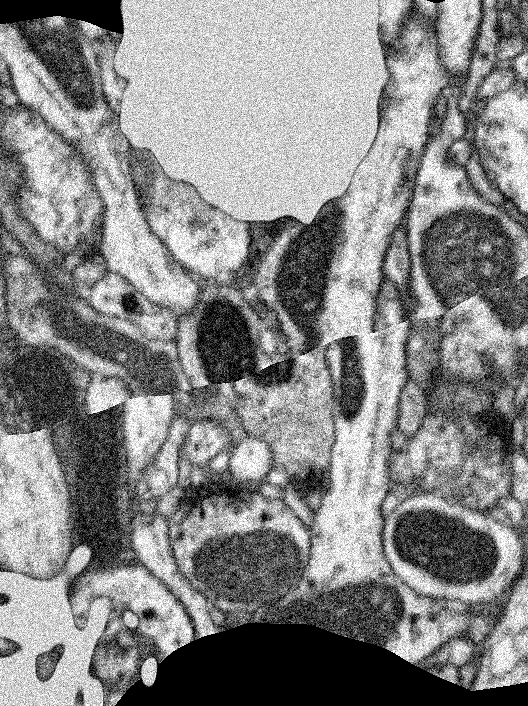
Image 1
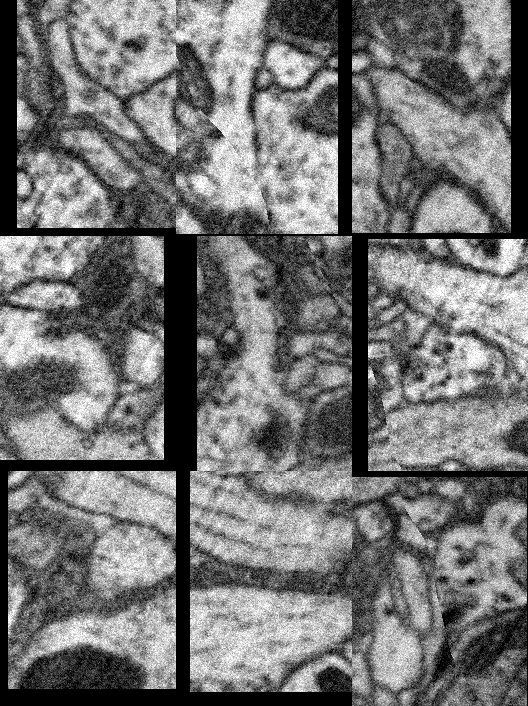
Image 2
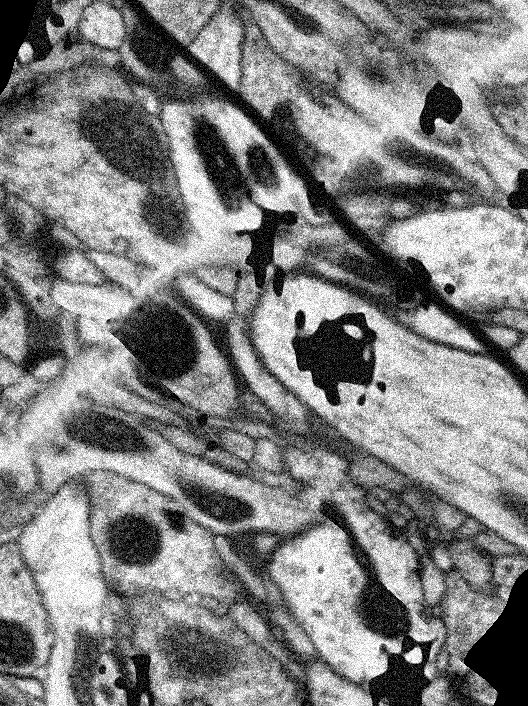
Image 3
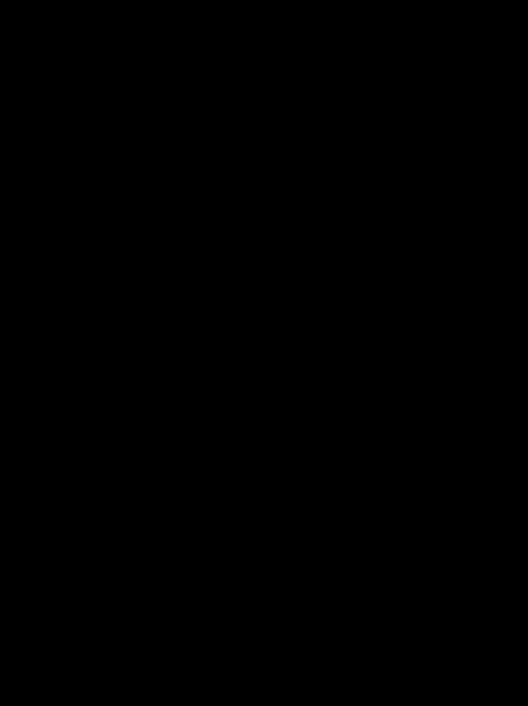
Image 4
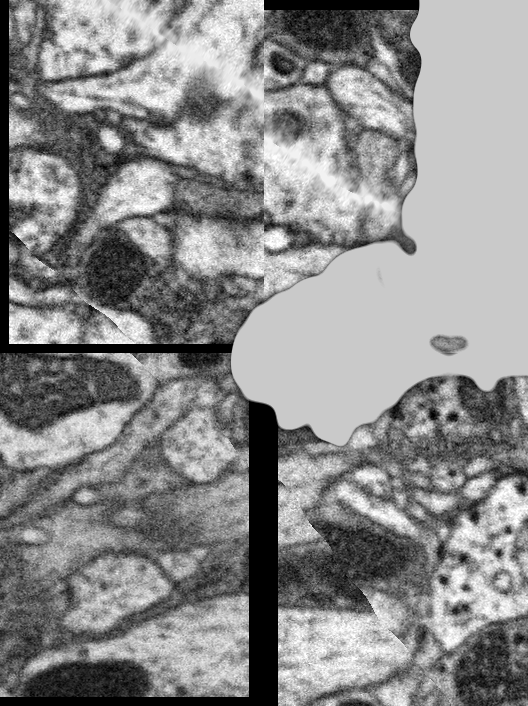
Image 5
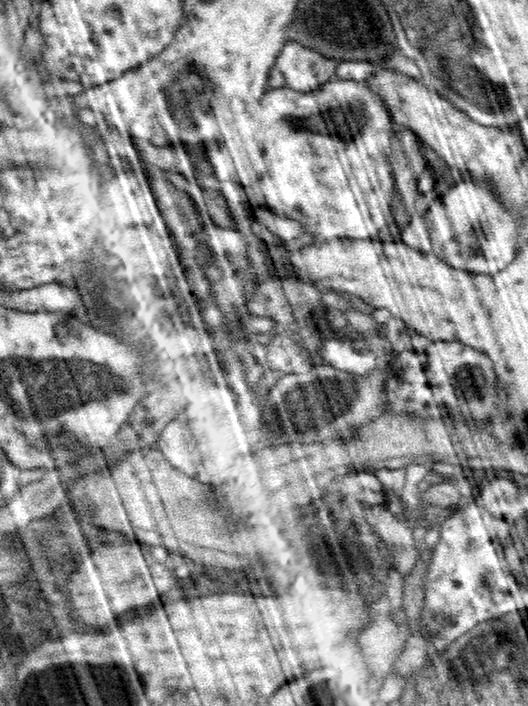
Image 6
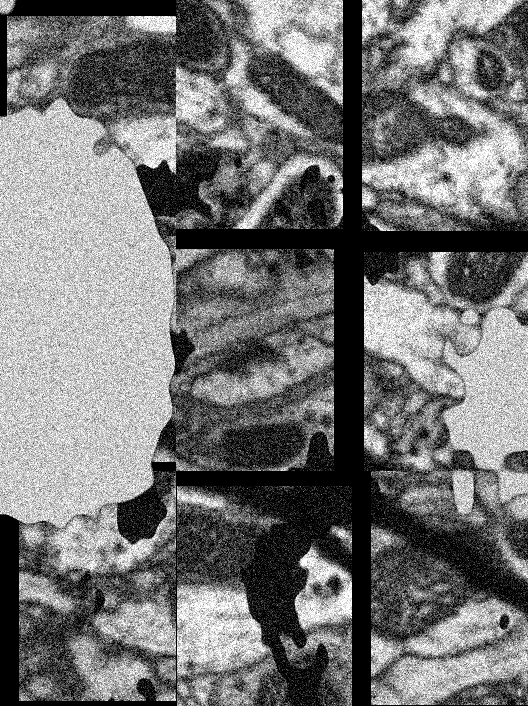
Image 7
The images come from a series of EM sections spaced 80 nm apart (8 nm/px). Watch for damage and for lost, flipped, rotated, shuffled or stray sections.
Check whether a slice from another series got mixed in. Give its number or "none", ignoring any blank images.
3

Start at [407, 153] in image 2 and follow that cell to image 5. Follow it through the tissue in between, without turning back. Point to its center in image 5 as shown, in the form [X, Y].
[377, 152]

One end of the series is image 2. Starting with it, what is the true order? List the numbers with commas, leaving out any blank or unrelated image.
2, 6, 5, 7, 1

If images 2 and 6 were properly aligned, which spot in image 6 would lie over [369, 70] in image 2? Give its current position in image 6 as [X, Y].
[388, 77]

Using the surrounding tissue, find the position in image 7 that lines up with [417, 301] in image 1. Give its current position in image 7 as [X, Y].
[411, 183]

